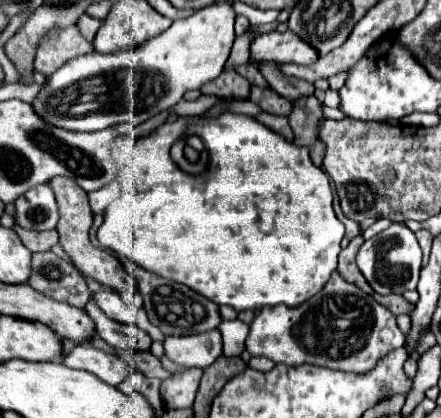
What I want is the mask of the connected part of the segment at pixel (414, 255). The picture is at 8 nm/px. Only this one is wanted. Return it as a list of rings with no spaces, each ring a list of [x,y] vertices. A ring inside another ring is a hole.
[[[392,223],[388,229],[362,243],[356,255],[356,263],[376,293],[404,293],[408,289],[416,289],[418,273],[422,267],[422,249],[416,241],[416,235],[406,225]]]

